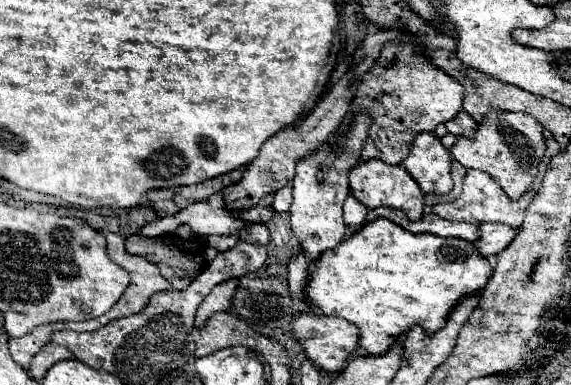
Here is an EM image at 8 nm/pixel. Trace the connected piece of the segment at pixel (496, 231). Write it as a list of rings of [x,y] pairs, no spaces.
[[[480,224],[478,226],[478,240],[474,240],[474,248],[484,256],[496,256],[510,240],[514,238],[514,228],[506,228],[504,224]]]

